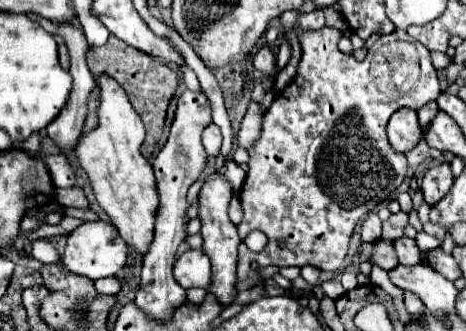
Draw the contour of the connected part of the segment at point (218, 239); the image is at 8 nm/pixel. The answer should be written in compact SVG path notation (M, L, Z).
M209 175L201 193L199 193L199 217L201 217L201 235L203 235L203 251L209 255L211 265L213 265L213 281L209 287L209 293L213 293L219 301L219 305L227 307L235 301L235 285L237 285L237 245L239 235L235 225L229 221L227 209L231 201L231 185L225 181L223 175Z

